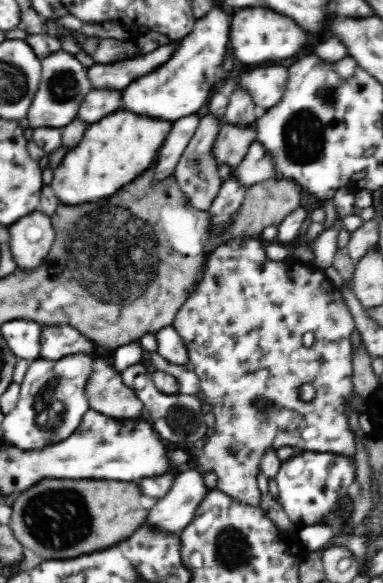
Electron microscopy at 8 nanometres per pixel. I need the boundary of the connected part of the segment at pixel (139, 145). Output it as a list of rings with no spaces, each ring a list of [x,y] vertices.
[[[125,109],[91,123],[83,139],[53,169],[52,189],[64,206],[76,206],[114,195],[148,169],[163,146],[173,121],[143,117]]]

